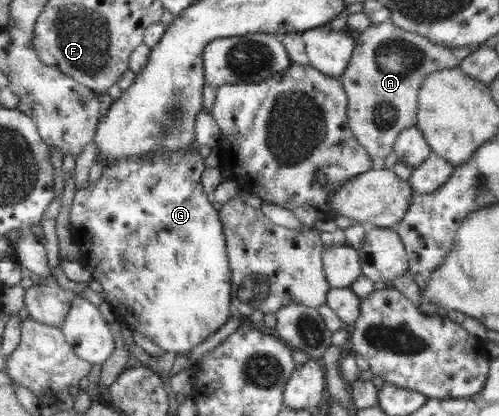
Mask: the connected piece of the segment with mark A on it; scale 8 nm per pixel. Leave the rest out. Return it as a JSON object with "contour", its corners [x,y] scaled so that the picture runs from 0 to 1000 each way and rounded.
{"contour":[[[782,48],[743,60],[717,82],[699,149],[691,156],[677,190],[685,219],[693,226],[693,300],[715,346],[721,346],[735,363],[743,387],[754,380],[772,382],[786,365],[786,351],[800,317],[810,308],[830,303],[834,296],[838,257],[834,231],[846,192],[862,173],[916,159],[922,144],[948,120],[948,113],[900,115],[868,103],[850,87],[796,67]]]}

